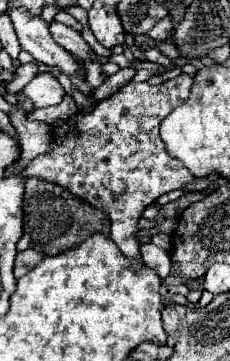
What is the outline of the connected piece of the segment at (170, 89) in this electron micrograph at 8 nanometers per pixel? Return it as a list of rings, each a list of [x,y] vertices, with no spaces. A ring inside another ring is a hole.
[[[181,73],[161,85],[147,81],[129,81],[109,99],[99,101],[89,113],[75,113],[69,119],[57,119],[51,149],[43,157],[35,157],[21,177],[39,177],[55,181],[83,197],[95,209],[103,209],[111,217],[111,239],[125,253],[133,255],[139,241],[127,241],[127,233],[137,231],[139,213],[154,204],[161,195],[181,189],[195,177],[169,155],[159,137],[161,121],[181,105],[191,89],[193,77]]]

